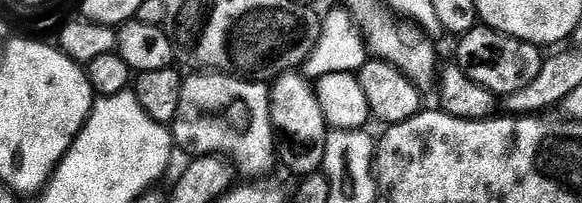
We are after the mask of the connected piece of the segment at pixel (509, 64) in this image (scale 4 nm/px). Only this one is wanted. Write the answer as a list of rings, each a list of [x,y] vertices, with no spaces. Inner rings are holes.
[[[480,24],[472,32],[461,35],[457,39],[458,58],[456,64],[480,88],[492,92],[496,96],[505,96],[512,92],[520,92],[520,88],[528,88],[536,76],[540,76],[544,54],[532,42],[525,42],[507,34],[493,30],[491,26]]]

